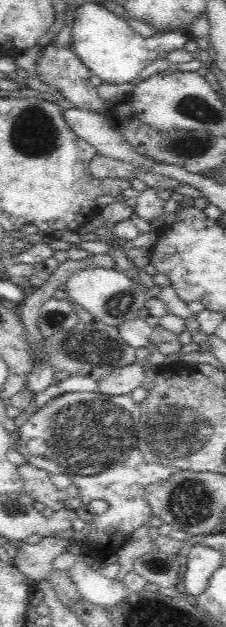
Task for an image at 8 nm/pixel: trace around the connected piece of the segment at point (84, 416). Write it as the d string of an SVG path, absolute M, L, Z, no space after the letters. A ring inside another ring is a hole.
M65 393L51 399L46 405L39 408L19 428L21 436L17 442L18 453L24 460L39 469L51 474L68 475L72 484L77 487L80 504L75 509L77 518L83 519L91 526L83 546L83 554L91 557L93 563L102 563L109 555L116 554L132 538L137 529L149 524L152 518L152 509L143 498L143 489L155 481L167 479L176 469L171 466L149 463L140 452L139 433L141 433L140 405L135 403L132 395L103 395L94 393ZM93 499L103 499L109 503L105 515L93 515L89 512L89 503Z

